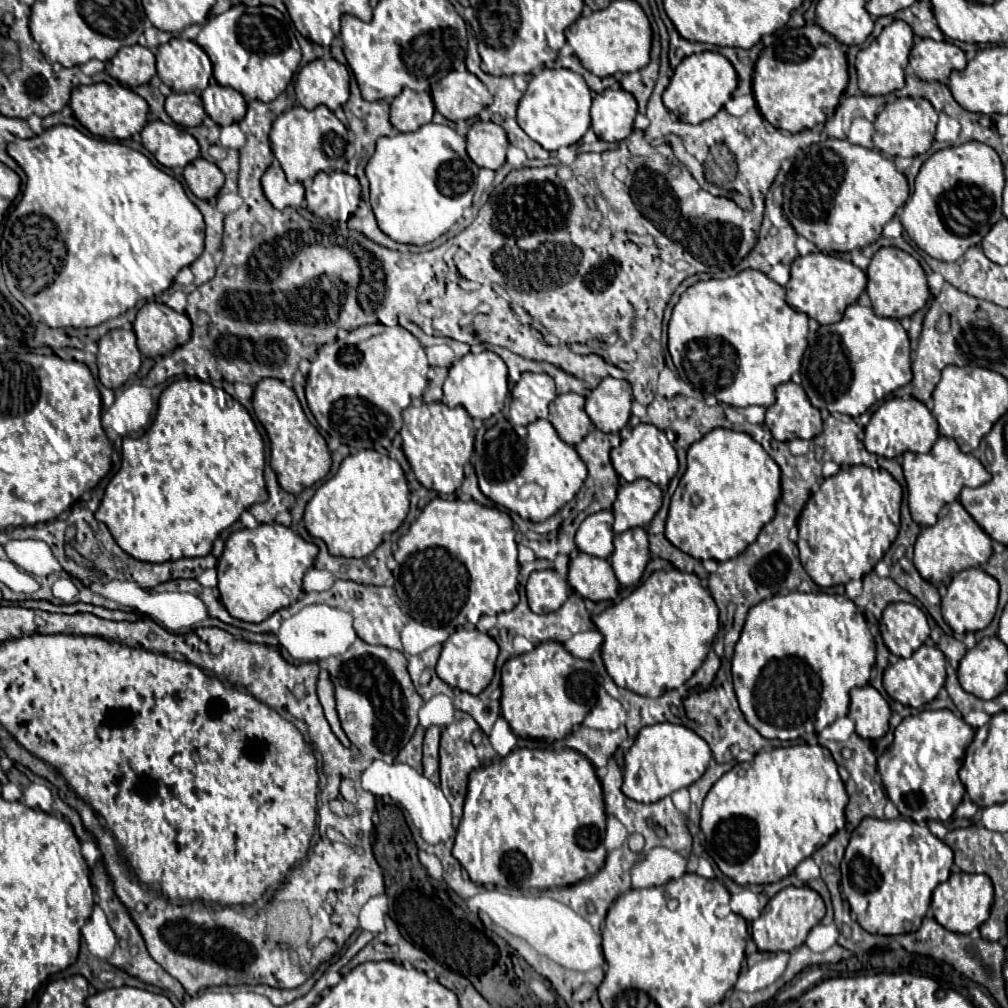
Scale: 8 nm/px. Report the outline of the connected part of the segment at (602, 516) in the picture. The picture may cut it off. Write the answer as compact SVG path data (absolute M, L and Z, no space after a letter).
M602 510L602 512L588 516L576 532L578 550L586 552L590 556L608 558L612 554L613 522L614 514L608 510Z

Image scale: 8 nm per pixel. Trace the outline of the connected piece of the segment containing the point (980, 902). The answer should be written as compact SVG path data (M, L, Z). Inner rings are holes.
M966 872L952 874L946 882L938 884L932 894L934 918L946 930L958 934L968 934L974 928L980 928L990 918L992 904L994 904L994 888L992 888L992 880L986 874L966 874Z

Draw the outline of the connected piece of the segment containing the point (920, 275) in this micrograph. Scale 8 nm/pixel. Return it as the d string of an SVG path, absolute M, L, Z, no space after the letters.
M880 248L868 270L868 296L872 300L872 308L878 316L888 316L888 318L896 318L902 320L906 316L912 316L914 312L922 310L928 302L930 290L928 290L928 282L926 282L926 274L920 266L920 262L916 258L912 258L908 252L898 250L898 248Z

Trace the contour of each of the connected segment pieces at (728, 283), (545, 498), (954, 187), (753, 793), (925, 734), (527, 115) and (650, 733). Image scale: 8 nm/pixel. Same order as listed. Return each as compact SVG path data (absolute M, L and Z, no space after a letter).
M744 270L732 278L706 280L690 286L674 306L668 326L668 348L678 372L682 368L694 388L704 396L716 396L718 402L736 408L754 404L772 406L776 400L776 386L788 382L790 376L798 372L808 346L808 316L792 310L784 298L784 288L758 270Z
M500 420L496 426L486 430L484 444L486 444L484 458L480 458L480 456L474 458L474 470L476 470L482 494L486 498L490 498L494 504L520 514L524 520L542 522L542 520L554 516L566 502L570 502L576 496L576 492L580 490L580 486L586 478L586 466L584 466L582 458L570 444L560 440L560 436L556 434L554 426L548 420L536 420L536 422L528 424L526 428L514 426L508 420Z
M966 142L960 146L938 150L922 164L914 182L914 194L908 198L898 218L920 250L942 262L956 262L970 246L980 244L988 230L1002 218L1002 190L1004 170L996 150L982 142Z
M800 744L760 750L754 760L740 762L726 772L704 798L700 820L700 828L706 834L704 848L722 874L736 884L772 884L790 876L804 858L812 856L830 836L844 828L846 804L848 794L828 748L820 744Z
M924 710L900 722L894 732L894 742L878 758L878 772L888 798L906 820L924 824L928 820L946 822L952 816L966 794L958 772L972 738L974 728L950 710Z
M544 68L528 82L528 90L524 92L518 104L518 122L520 128L544 150L556 152L562 146L572 146L580 142L584 132L590 128L592 122L590 104L592 104L592 92L588 90L580 74L566 68L560 70Z
M662 722L646 726L638 732L634 746L626 752L622 792L636 802L658 802L680 788L698 782L712 760L710 746L690 728Z

